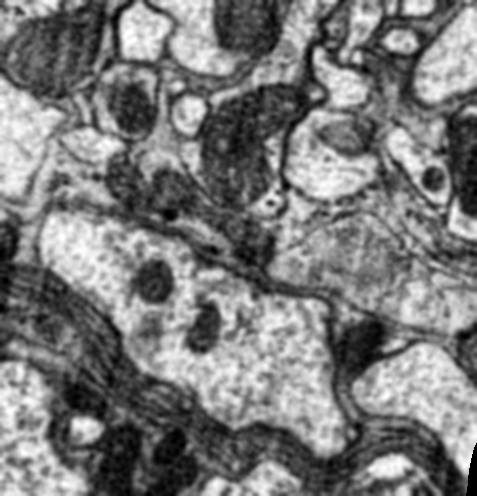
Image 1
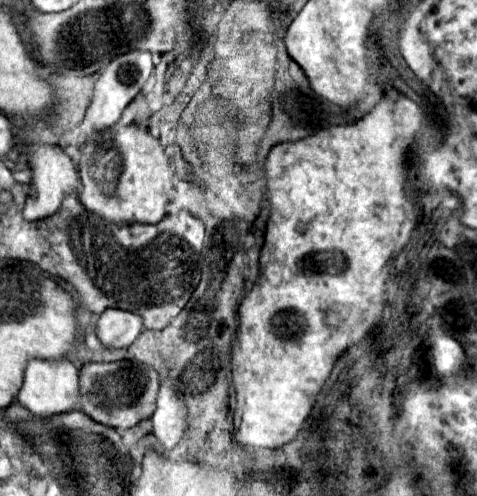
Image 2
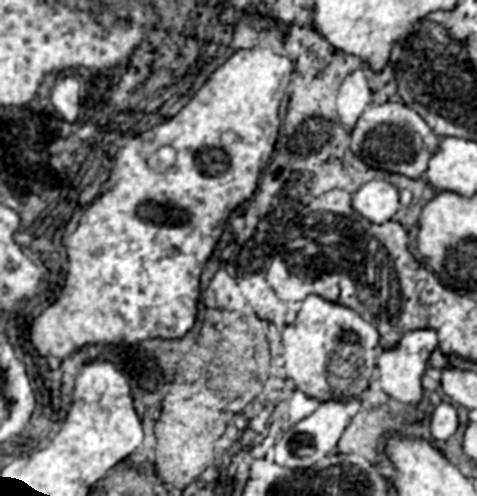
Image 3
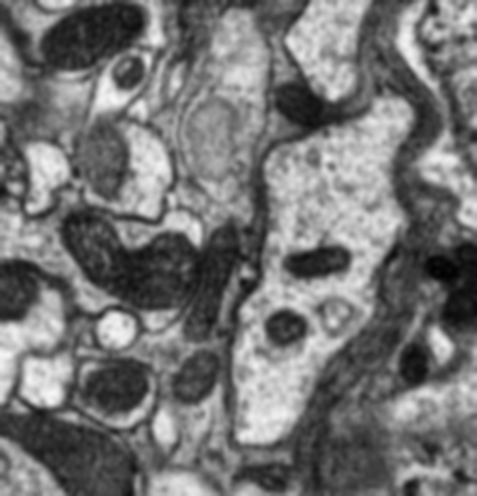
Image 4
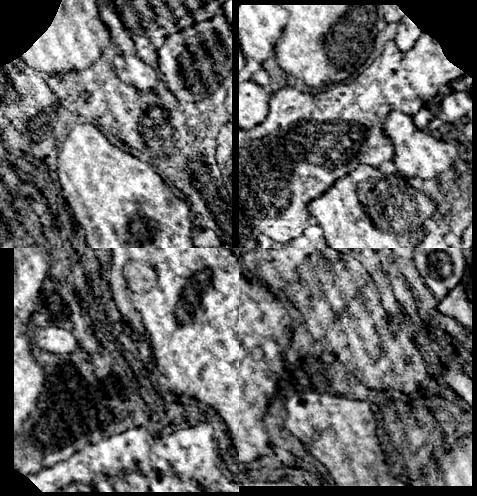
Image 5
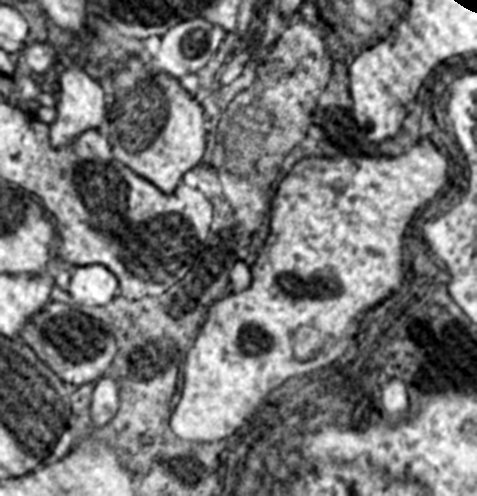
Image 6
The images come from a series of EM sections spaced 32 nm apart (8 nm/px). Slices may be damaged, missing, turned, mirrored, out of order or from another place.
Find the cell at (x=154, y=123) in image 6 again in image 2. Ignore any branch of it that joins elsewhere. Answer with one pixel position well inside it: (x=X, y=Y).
(x=127, y=177)

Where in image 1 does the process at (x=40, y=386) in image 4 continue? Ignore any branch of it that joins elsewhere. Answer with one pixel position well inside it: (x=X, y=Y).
(x=141, y=32)

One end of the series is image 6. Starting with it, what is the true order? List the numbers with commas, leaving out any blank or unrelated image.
6, 5, 4, 3, 2, 1

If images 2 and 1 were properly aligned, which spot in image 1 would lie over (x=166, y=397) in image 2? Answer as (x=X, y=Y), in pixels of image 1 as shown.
(x=110, y=144)

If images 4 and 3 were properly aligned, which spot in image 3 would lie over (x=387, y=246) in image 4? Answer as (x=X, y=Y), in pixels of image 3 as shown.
(x=94, y=212)

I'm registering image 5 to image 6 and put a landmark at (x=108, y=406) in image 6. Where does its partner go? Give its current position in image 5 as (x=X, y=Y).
(x=128, y=71)

